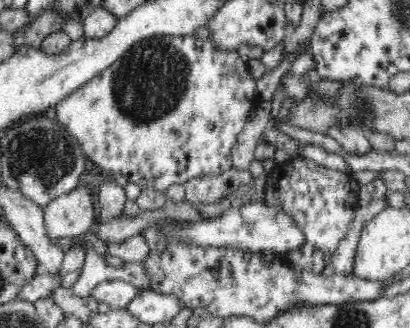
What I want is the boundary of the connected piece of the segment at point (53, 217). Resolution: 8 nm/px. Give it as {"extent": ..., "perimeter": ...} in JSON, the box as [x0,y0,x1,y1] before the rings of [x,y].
{"extent":[43,186,97,242],"perimeter":[[[76,186],[73,190],[70,190],[70,193],[54,198],[50,205],[43,208],[43,214],[46,234],[52,242],[55,239],[60,239],[60,237],[70,237],[72,239],[90,229],[95,229],[97,225],[96,194],[90,193],[87,186]]]}

